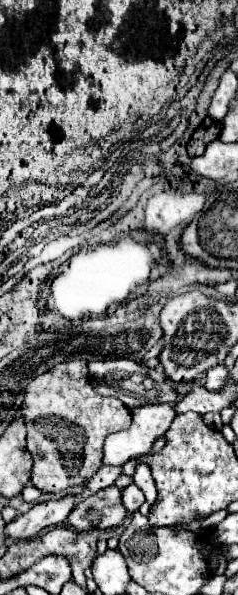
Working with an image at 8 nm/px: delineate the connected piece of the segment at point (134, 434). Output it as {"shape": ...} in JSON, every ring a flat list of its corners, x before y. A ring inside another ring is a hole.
{"shape":[[149,404,131,410,131,416,135,420,127,430,109,434,105,438,103,464,123,466,135,456,149,454,155,440,167,432,177,412,171,404]]}

